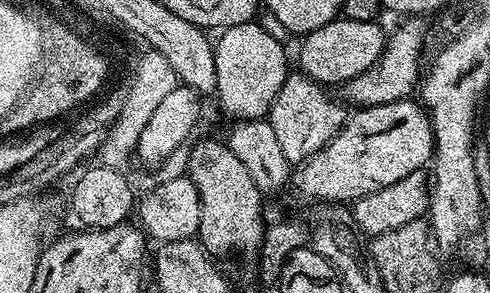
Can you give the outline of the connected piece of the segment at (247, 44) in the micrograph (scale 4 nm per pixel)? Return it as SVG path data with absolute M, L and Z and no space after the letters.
M256 21L226 28L218 36L220 38L216 39L213 50L217 74L215 101L217 100L222 112L231 117L231 120L262 119L278 96L278 92L289 73L285 50L281 44L283 42Z

